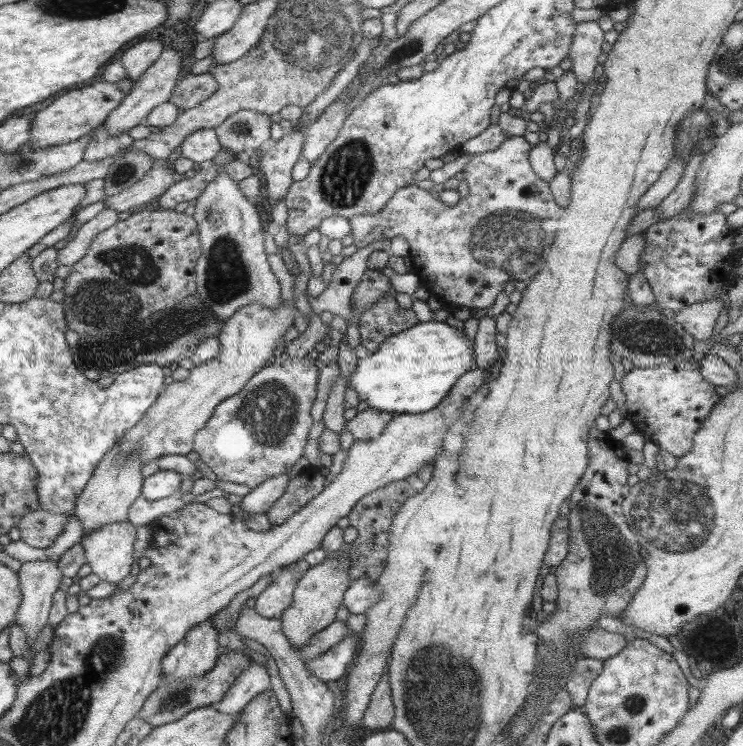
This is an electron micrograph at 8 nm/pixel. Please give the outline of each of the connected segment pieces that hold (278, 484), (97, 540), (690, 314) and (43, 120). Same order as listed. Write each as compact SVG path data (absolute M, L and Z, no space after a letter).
M288 474L269 478L258 485L255 489L242 497L240 503L242 513L258 514L266 512L284 494L285 488L290 480Z
M130 521L114 522L108 526L102 526L98 530L92 530L88 536L82 537L82 548L85 550L87 563L92 572L97 574L100 580L117 584L130 574L130 566L134 564L134 540L136 540L136 528Z
M720 298L698 302L678 311L675 320L692 337L704 340L712 336L716 320L722 309L723 301Z
M127 77L116 84L102 81L67 92L36 115L32 129L32 146L40 149L78 141L93 129L104 124L106 117L122 104L133 88L134 80Z

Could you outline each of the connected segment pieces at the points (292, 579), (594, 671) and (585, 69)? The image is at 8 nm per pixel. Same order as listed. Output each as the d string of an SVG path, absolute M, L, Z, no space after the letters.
M302 558L293 565L279 569L274 573L274 582L256 597L256 613L268 619L280 619L284 610L293 602L293 593L298 582L311 567Z
M580 656L573 664L571 678L565 682L565 688L572 696L573 706L584 706L590 688L602 673L603 662L597 659Z
M596 21L578 23L568 58L580 84L586 85L594 78L594 74L596 74L594 68L598 66L598 56L602 54L602 44L604 44L604 32L598 28Z

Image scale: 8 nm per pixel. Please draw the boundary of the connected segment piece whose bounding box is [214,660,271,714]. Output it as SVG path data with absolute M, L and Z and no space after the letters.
M251 660L250 667L242 672L233 687L214 708L222 714L239 714L254 698L271 689L270 670Z

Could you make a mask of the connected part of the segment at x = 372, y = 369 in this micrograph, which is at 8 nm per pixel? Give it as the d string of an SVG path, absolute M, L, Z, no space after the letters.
M419 322L388 338L378 352L358 359L350 384L369 408L399 414L425 413L449 396L450 389L464 373L472 370L472 350L468 336L446 322Z

